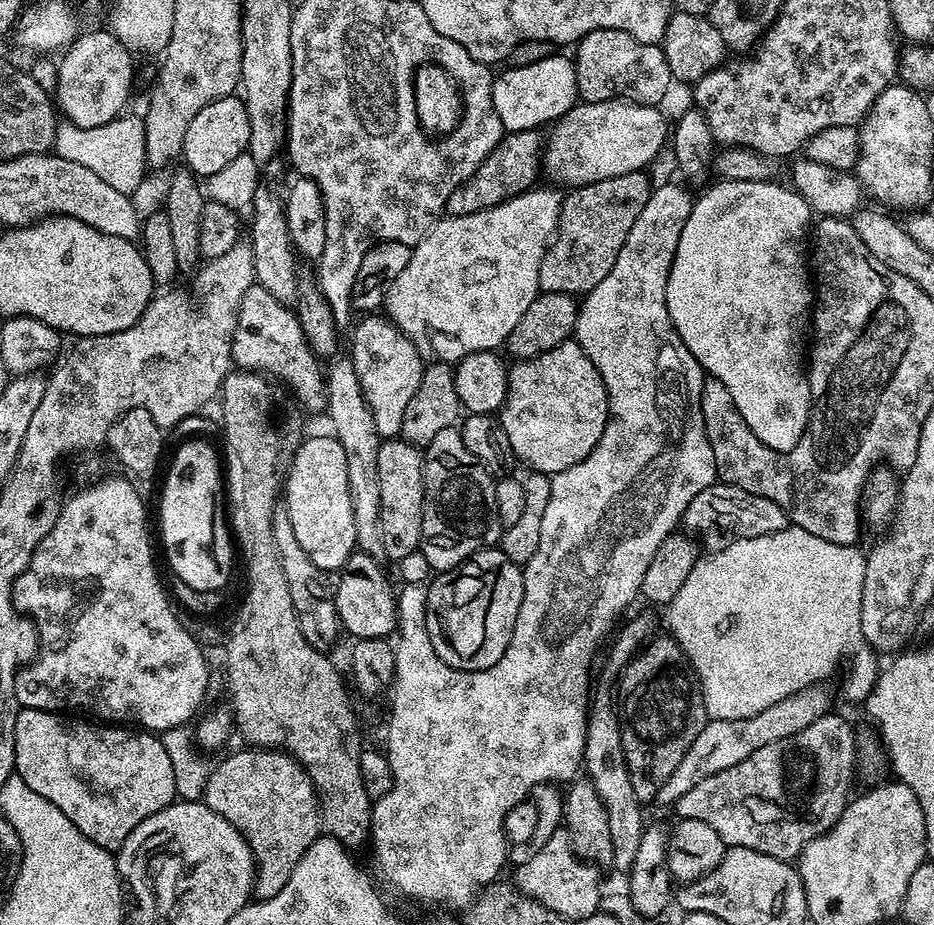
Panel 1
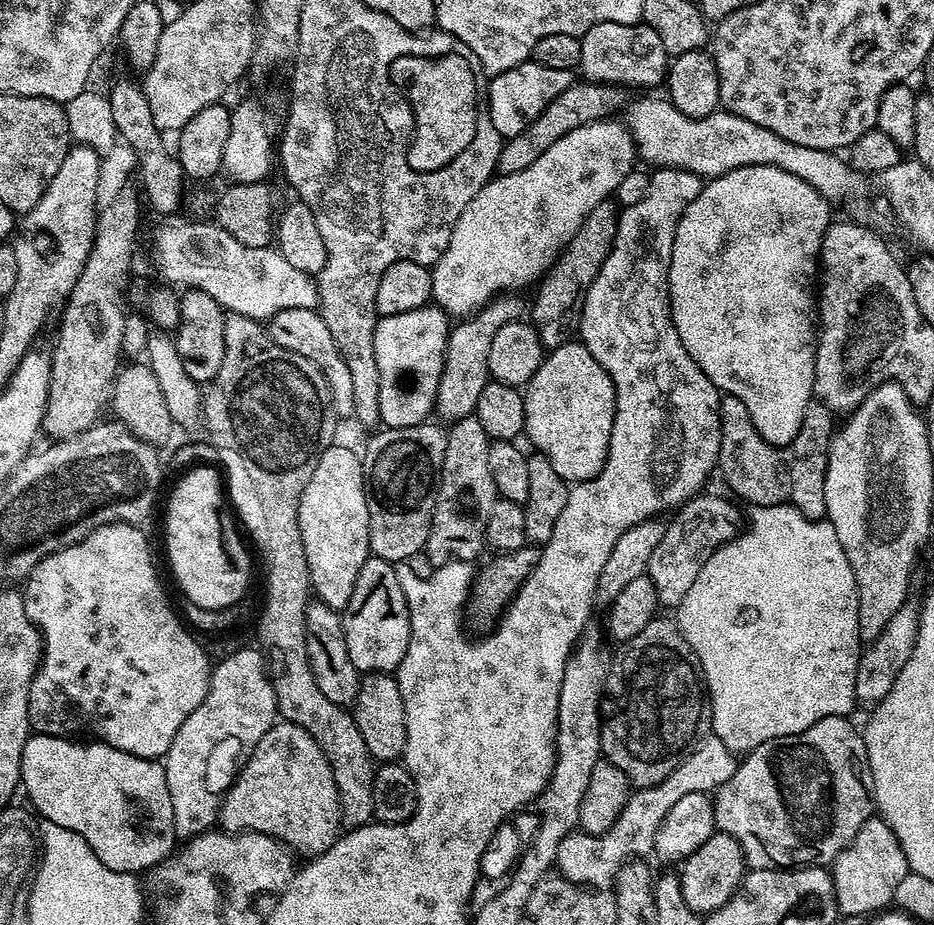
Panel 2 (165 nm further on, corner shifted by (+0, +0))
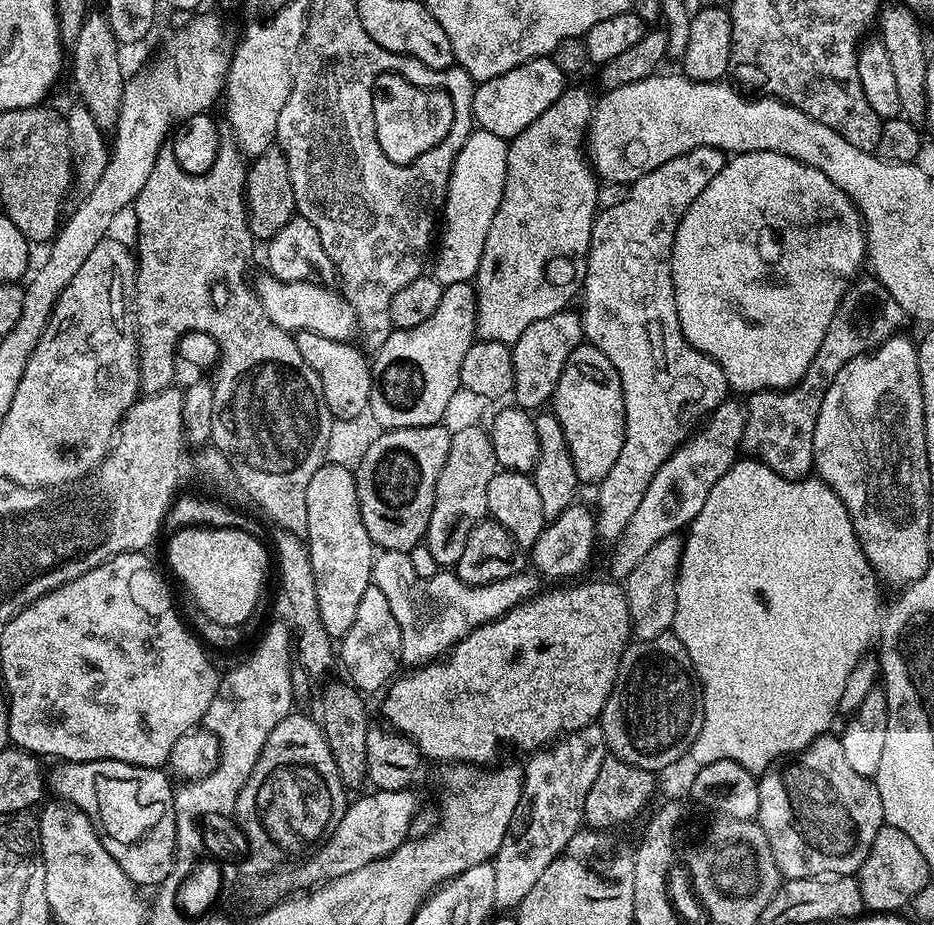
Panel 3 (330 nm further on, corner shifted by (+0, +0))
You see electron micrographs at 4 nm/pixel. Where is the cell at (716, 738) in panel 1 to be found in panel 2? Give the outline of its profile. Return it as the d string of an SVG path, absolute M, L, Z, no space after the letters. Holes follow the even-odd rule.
M714 734L703 736L695 750L666 779L649 788L637 788L629 795L626 806L622 806L622 814L618 814L610 830L597 836L589 836L588 833L577 830L562 838L556 855L555 871L575 884L597 890L607 889L615 881L620 867L637 858L647 857L644 855L652 852L654 834L658 834L662 818L666 818L666 813L684 795L715 793L730 778L730 774L734 774L737 763L737 753L731 752L722 738Z

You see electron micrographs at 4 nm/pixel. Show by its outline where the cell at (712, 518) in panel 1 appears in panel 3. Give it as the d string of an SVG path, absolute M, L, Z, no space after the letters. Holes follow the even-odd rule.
M679 535L662 538L662 542L653 546L642 557L642 562L630 570L627 580L623 581L626 602L630 606L632 636L636 640L658 638L671 629L676 609L676 579L680 577L680 555L683 549L684 542Z

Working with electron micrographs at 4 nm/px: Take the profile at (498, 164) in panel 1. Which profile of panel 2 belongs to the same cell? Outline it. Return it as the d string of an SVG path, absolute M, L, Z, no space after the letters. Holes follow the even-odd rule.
M573 82L569 88L562 90L562 94L558 94L558 98L554 98L554 102L550 102L550 106L546 106L546 110L542 110L542 114L538 114L538 118L534 118L530 127L522 130L522 134L503 141L500 157L496 163L496 172L514 174L518 170L526 170L534 162L538 162L538 158L542 158L542 154L546 154L546 150L550 150L550 146L558 142L558 138L570 134L570 130L578 130L578 126L586 126L595 120L615 117L616 111L620 107L621 111L629 100L629 89L623 84Z

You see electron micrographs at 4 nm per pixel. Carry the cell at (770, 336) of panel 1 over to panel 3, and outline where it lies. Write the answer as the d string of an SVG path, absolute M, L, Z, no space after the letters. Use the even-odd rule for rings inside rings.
M741 152L733 155L725 163L718 174L690 202L678 230L674 234L672 247L672 281L674 282L674 302L678 306L678 322L682 326L682 334L694 350L706 354L722 370L728 380L728 387L733 393L751 394L761 392L764 388L779 390L793 388L806 374L806 366L814 362L814 354L818 354L818 346L822 346L822 338L826 338L830 322L842 302L842 298L861 275L860 267L865 267L868 255L868 237L864 230L864 218L856 208L856 203L849 196L834 186L822 170L814 166L806 166L786 154L777 152Z

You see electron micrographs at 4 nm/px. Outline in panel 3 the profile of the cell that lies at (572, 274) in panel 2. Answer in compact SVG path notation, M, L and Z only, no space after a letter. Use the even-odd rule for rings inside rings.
M565 310L558 314L550 314L550 318L542 318L532 323L523 332L522 338L518 338L518 342L511 345L514 358L514 386L511 395L516 396L515 407L540 410L551 401L554 390L558 386L558 378L570 354L585 339L581 313L572 311Z

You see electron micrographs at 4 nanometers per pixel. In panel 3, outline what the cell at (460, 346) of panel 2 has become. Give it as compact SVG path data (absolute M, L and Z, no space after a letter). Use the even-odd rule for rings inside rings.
M572 86L565 87L564 92L558 98L558 102L554 102L554 106L549 106L548 109L542 110L542 114L538 118L534 118L534 122L530 122L530 126L526 126L526 130L522 130L522 134L513 136L508 141L508 153L506 154L506 186L502 194L502 202L498 206L498 214L494 214L494 222L490 222L490 231L486 233L486 246L482 246L482 262L478 262L478 270L474 277L474 287L476 289L476 335L479 339L489 340L490 342L502 342L509 346L516 344L518 338L522 338L523 332L542 318L550 318L550 314L558 314L565 311L569 307L568 304L572 299L577 299L578 293L584 287L584 279L586 278L586 270L588 269L588 251L590 250L590 238L592 237L592 227L598 215L598 205L600 204L600 189L602 187L601 181L598 179L587 155L586 155L586 141L588 138L588 127L592 122L592 109L594 107L594 95L588 88L572 88Z

